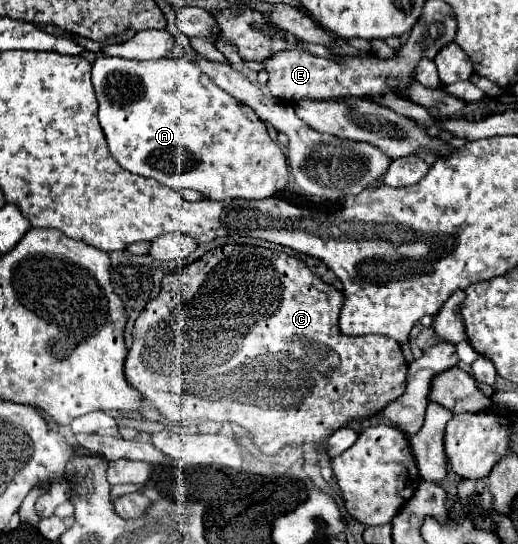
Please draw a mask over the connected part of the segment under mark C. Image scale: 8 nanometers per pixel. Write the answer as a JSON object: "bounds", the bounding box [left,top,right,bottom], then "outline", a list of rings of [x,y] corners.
{"bounds":[125,245,407,455],"outline":[[[225,245],[211,249],[195,263],[185,265],[183,269],[169,273],[163,277],[163,287],[151,303],[139,313],[135,325],[133,325],[133,345],[125,359],[125,379],[131,383],[131,387],[137,387],[137,391],[143,395],[145,401],[153,409],[157,409],[165,419],[173,423],[191,421],[191,419],[211,419],[211,421],[233,421],[243,425],[251,435],[255,445],[265,453],[273,455],[283,445],[303,445],[303,443],[317,443],[325,435],[333,433],[335,429],[343,427],[353,417],[371,417],[377,411],[381,411],[389,401],[397,399],[405,391],[405,373],[407,373],[407,361],[401,353],[401,347],[395,339],[383,337],[383,335],[361,335],[351,337],[343,335],[339,331],[339,315],[345,303],[345,295],[335,289],[333,285],[323,283],[317,275],[311,273],[311,269],[297,257],[291,257],[283,251],[273,251],[265,247],[253,247],[253,245]]]}

